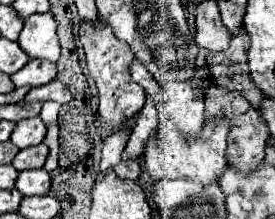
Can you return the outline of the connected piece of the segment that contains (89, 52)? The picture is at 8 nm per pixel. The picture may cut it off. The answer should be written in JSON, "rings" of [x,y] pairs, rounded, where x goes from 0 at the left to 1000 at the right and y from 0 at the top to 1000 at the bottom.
{"rings":[[[378,87],[364,96],[298,96],[291,105],[291,196],[305,215],[313,242],[313,297],[327,315],[327,342],[349,370],[356,397],[356,443],[364,443],[364,489],[356,516],[407,571],[407,580],[436,580],[458,562],[458,543],[487,534],[531,452],[531,425],[509,388],[480,379],[473,352],[473,279],[480,279],[480,224],[473,205],[458,205],[451,187],[429,187],[400,132],[400,114],[385,114]]]}

